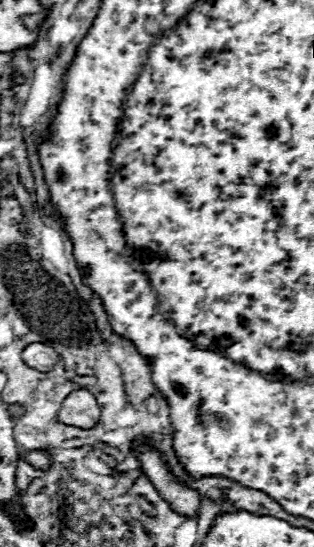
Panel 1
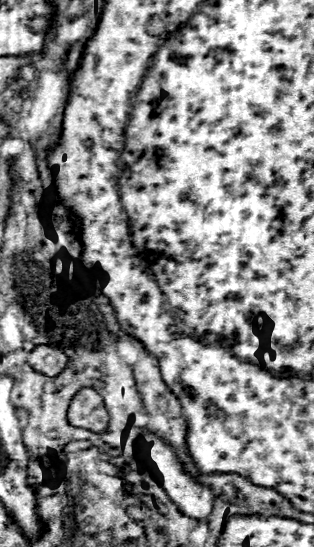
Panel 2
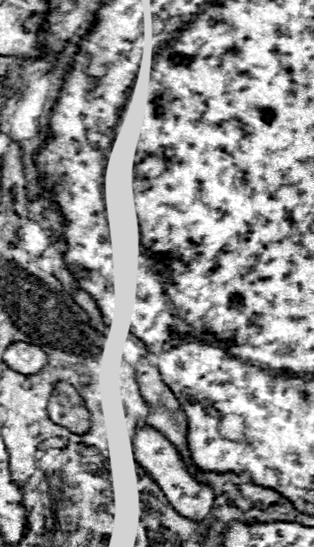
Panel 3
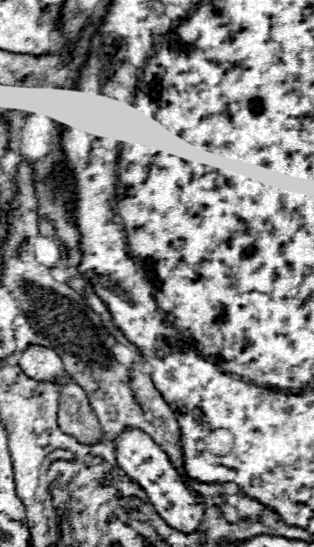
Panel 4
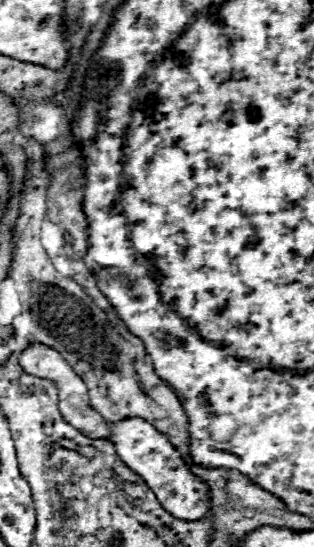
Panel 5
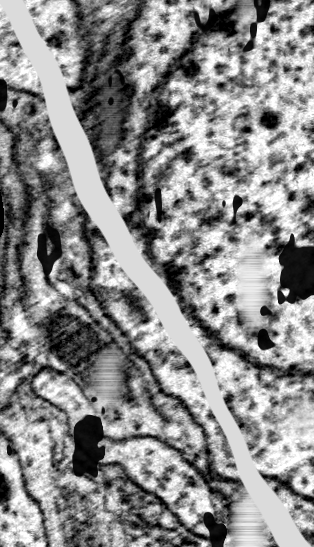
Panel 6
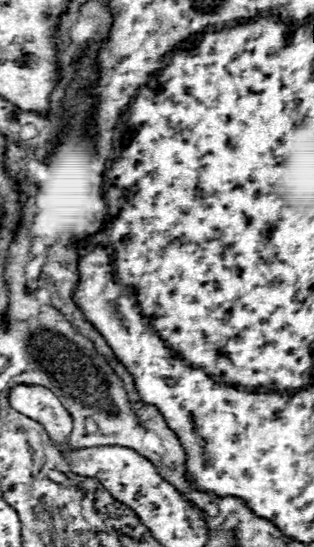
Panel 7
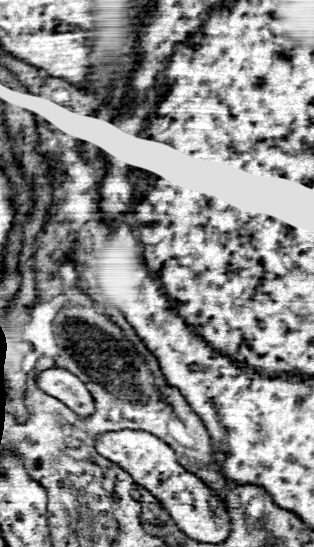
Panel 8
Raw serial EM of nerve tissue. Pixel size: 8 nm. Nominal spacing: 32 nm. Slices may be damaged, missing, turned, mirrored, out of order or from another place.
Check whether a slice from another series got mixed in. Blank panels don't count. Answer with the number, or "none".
none

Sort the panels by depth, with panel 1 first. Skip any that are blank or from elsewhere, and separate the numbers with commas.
1, 2, 3, 4, 5, 6, 7, 8

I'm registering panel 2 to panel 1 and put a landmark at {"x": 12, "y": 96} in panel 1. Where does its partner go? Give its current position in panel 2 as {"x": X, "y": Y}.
{"x": 16, "y": 98}

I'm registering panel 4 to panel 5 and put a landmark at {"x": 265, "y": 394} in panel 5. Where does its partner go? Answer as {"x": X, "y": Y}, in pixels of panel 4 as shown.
{"x": 260, "y": 410}

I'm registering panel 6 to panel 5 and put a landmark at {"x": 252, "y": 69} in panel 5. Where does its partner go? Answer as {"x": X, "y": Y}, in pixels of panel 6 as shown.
{"x": 264, "y": 75}

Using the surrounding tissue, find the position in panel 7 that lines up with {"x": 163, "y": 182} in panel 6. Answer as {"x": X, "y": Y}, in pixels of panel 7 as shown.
{"x": 128, "y": 201}

